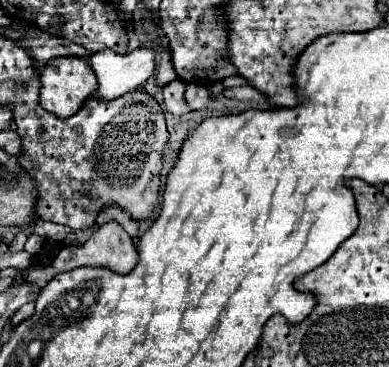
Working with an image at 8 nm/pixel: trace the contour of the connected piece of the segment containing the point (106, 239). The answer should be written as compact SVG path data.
M108 221L102 227L98 227L86 243L82 243L82 245L62 245L56 259L54 259L54 263L44 267L44 271L36 269L34 265L28 267L26 269L26 279L40 285L40 287L44 287L44 283L48 283L54 275L58 275L62 271L70 271L74 267L84 267L84 265L92 265L92 267L100 265L100 267L108 267L108 269L118 271L118 273L124 275L124 273L132 271L132 265L136 265L136 261L138 261L138 253L136 253L134 239L124 231L124 227L120 227L120 223Z

